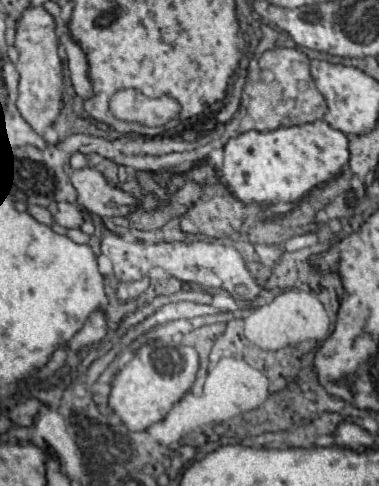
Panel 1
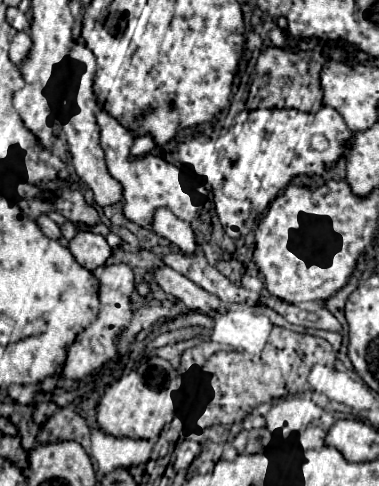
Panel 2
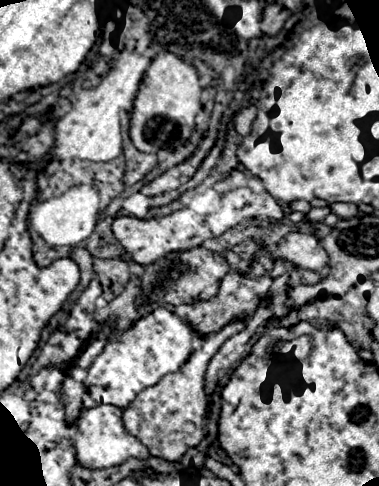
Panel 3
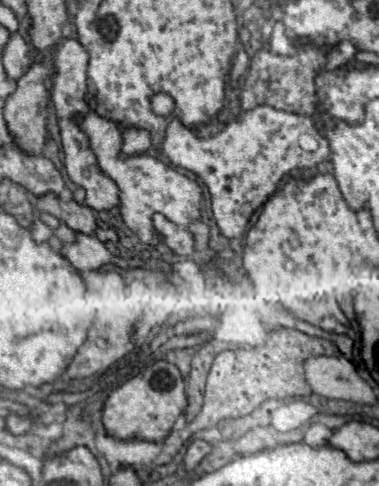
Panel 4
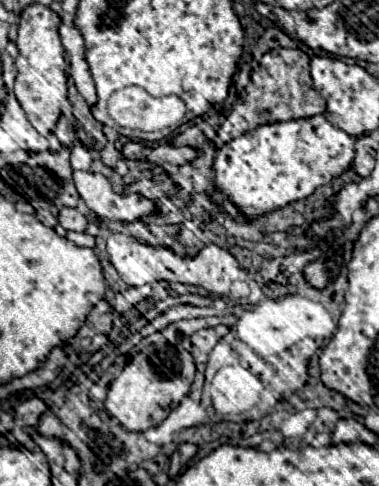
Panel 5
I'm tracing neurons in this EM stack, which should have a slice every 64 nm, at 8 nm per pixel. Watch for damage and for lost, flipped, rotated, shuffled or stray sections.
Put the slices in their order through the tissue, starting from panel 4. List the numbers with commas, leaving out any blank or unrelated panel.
4, 2, 5, 1, 3

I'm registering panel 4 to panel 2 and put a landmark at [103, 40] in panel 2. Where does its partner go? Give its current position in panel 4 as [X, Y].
[95, 41]

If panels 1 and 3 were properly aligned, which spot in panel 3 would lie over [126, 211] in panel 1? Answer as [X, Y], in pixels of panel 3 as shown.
[261, 246]

